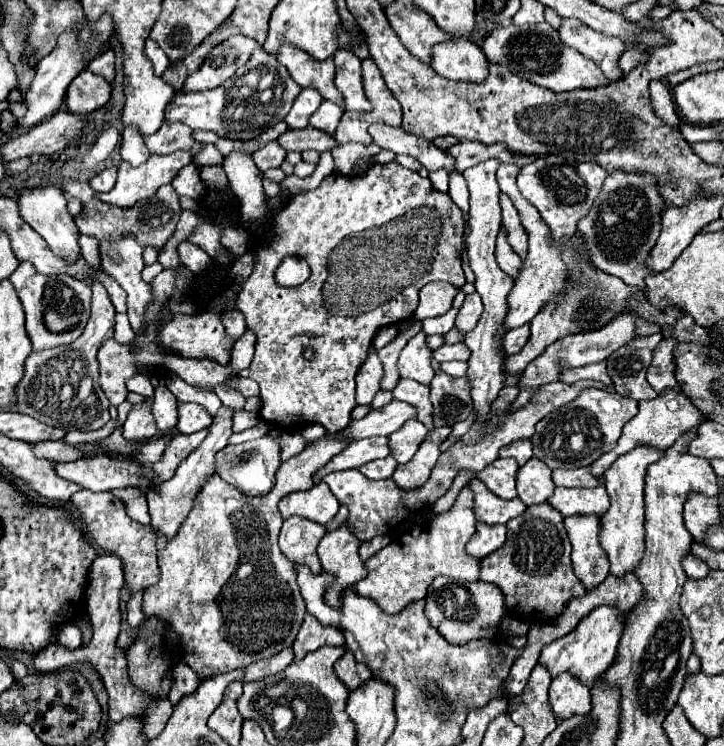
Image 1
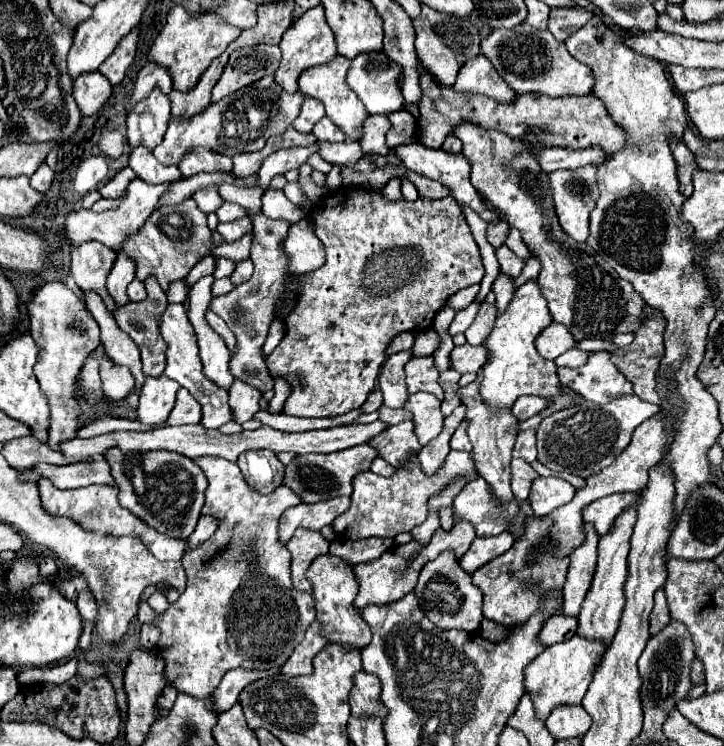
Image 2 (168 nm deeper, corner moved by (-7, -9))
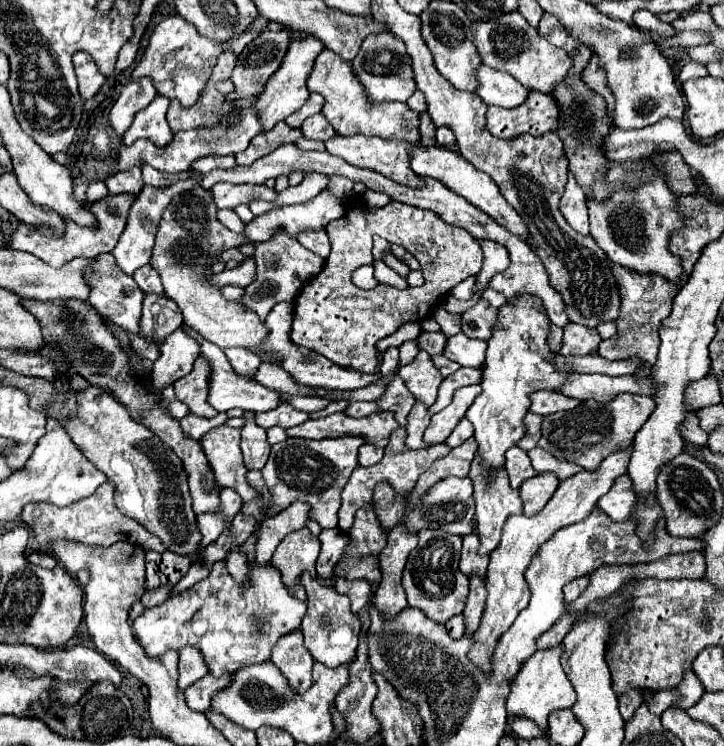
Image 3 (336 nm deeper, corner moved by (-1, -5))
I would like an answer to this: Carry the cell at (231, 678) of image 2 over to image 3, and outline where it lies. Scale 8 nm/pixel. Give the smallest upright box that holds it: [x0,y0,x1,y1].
[186,673,232,711]

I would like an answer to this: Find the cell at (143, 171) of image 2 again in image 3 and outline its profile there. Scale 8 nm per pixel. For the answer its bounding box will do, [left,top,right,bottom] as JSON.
[142,165,190,187]

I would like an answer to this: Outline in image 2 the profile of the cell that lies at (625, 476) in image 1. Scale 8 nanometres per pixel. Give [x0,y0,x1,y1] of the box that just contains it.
[578,507,636,647]

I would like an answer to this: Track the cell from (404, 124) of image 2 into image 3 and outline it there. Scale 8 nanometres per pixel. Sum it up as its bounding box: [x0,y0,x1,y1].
[306,49,420,143]

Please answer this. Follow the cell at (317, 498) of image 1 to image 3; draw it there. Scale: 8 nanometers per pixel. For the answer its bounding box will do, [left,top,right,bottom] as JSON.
[256,503,310,563]

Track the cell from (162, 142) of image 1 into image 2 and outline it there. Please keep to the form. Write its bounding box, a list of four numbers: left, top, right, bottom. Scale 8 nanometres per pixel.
[178,149,232,177]

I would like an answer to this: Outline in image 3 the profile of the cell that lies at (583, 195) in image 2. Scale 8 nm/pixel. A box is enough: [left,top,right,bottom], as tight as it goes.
[560,173,588,235]

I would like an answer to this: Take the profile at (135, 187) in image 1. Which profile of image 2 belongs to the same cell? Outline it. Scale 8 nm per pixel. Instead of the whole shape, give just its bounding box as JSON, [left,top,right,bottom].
[64,179,168,251]

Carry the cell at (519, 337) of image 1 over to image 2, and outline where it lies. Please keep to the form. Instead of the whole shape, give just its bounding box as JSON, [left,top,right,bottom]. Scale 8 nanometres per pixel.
[536,323,578,359]

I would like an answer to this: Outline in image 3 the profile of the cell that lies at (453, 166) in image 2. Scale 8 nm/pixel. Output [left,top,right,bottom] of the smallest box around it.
[410,145,526,239]

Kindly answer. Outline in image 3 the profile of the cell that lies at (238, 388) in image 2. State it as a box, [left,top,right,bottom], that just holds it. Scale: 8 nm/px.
[224,349,260,379]

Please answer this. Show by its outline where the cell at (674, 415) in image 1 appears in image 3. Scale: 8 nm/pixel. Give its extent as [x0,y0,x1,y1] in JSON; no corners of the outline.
[468,445,634,671]

